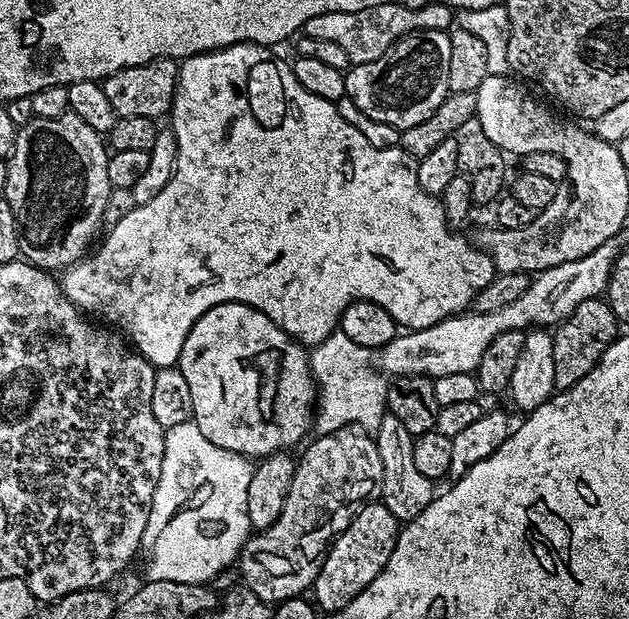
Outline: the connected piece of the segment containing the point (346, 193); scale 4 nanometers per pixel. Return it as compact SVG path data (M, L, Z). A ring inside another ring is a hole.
M235 45L233 47L223 47L218 52L208 51L204 55L194 55L190 59L181 60L178 68L178 91L174 94L174 105L170 108L170 114L168 116L168 122L171 123L169 123L169 126L173 130L174 136L176 137L176 145L178 146L174 176L168 181L168 185L164 185L164 189L160 189L160 193L156 193L156 197L152 197L152 201L135 205L132 213L128 217L124 217L115 227L109 228L109 230L105 232L106 240L104 240L104 235L104 238L101 240L101 243L103 242L102 248L100 248L98 252L95 250L93 253L87 254L86 258L80 260L80 262L74 264L72 267L65 268L65 270L61 272L60 282L62 292L78 306L79 311L89 313L91 316L103 315L103 317L107 319L107 321L105 320L107 324L115 323L115 325L110 325L113 325L115 328L123 327L123 329L118 329L125 332L129 342L133 344L138 354L146 358L155 369L172 367L177 364L178 358L180 357L180 349L184 345L186 335L192 329L192 325L204 312L215 307L217 303L247 303L250 307L254 307L260 313L267 315L277 327L284 329L284 333L290 336L295 343L300 343L307 349L313 349L318 343L325 341L325 339L336 330L339 324L341 324L344 309L348 309L348 305L352 305L357 299L372 301L376 305L388 309L388 313L392 313L392 317L398 322L399 328L419 331L425 327L436 325L441 319L448 319L452 315L465 312L467 308L473 304L478 292L492 282L496 276L494 262L491 261L489 254L487 254L481 246L475 245L475 247L473 247L464 236L458 235L462 233L447 226L445 209L442 205L441 198L436 195L426 195L424 189L420 187L418 164L407 151L403 151L401 146L377 147L376 145L372 145L368 141L368 137L364 137L358 129L355 127L347 127L346 123L338 117L337 110L332 109L331 104L322 102L322 99L315 95L308 95L305 89L298 86L291 72L289 70L282 71L281 65L274 63L273 57L266 55L266 51L267 48L262 45ZM418 243L422 243L422 323L418 323L418 319L414 319L414 315L418 315L418 291L414 291L414 271L418 271L418 267L414 267L414 259L418 259Z

